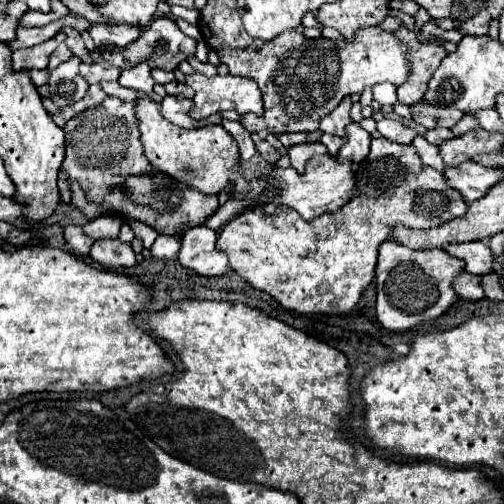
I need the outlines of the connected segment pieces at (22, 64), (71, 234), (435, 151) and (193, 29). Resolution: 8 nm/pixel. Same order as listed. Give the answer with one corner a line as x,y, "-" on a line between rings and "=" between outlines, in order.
59,32
57,36
53,36
51,40
37,44
35,48
27,48
27,50
15,50
13,52
13,70
21,72
21,70
45,70
47,68
47,60
53,54
53,50
65,40
65,34
=
65,226
65,242
77,256
89,256
89,248
93,244
93,240
83,232
81,226
=
421,136
413,138
413,142
411,142
411,144
415,146
417,154
421,156
421,160
423,160
427,166
437,168
437,170
443,170
443,168
445,168
445,166
443,166
443,162
441,162
441,156
439,156
439,148
437,148
437,146
429,144
429,142
427,142
425,138
421,138
=
178,18
176,20
176,23
182,30
182,32
184,34
187,34
187,36
195,39
197,42
203,40
203,35
201,34
201,31
199,30
198,26
187,23
182,18

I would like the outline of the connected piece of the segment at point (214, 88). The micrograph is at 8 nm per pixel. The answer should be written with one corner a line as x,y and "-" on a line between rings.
191,74
185,76
185,84
195,90
193,98
193,118
205,120
215,112
237,110
239,114
253,112
263,114
261,92
251,78
241,76
205,76

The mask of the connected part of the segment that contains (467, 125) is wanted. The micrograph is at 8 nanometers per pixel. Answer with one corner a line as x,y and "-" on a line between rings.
463,116
461,120
459,120
459,124
453,128
453,134
455,136
461,136
461,134
467,134
467,132
471,132
471,130
479,130
481,126
479,126
479,122
473,118
473,116

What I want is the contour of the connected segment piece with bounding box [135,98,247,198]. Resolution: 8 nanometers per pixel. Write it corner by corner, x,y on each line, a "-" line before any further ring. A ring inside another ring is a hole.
139,98
135,102
135,118
141,132
141,142
145,156
155,170
161,170
181,182
187,182
191,188
205,194
219,194
223,188
233,184
233,196
243,196
247,192
247,180
233,172
239,164
237,142
225,132
221,124
209,124
205,128
181,128
163,118
161,106
149,98
-
191,170
191,174
187,174

